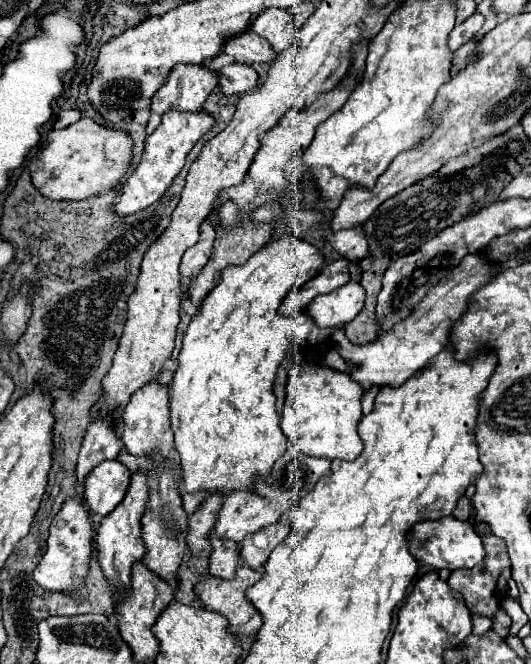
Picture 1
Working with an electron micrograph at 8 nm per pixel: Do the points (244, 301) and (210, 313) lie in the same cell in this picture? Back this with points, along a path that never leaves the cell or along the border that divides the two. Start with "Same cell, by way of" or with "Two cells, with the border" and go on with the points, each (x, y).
Same cell, by way of (226, 303)

